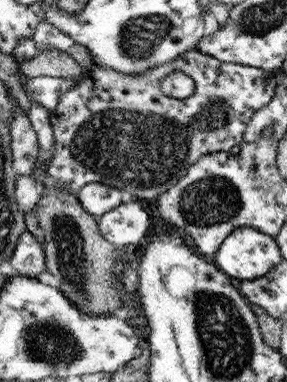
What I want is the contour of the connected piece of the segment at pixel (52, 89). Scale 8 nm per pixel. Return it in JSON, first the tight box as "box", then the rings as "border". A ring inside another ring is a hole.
{"box":[24,78,78,112],"border":[[[60,78],[44,81],[34,81],[24,87],[29,98],[40,102],[46,110],[51,112],[56,109],[61,101],[61,96],[78,85],[78,78]]]}

